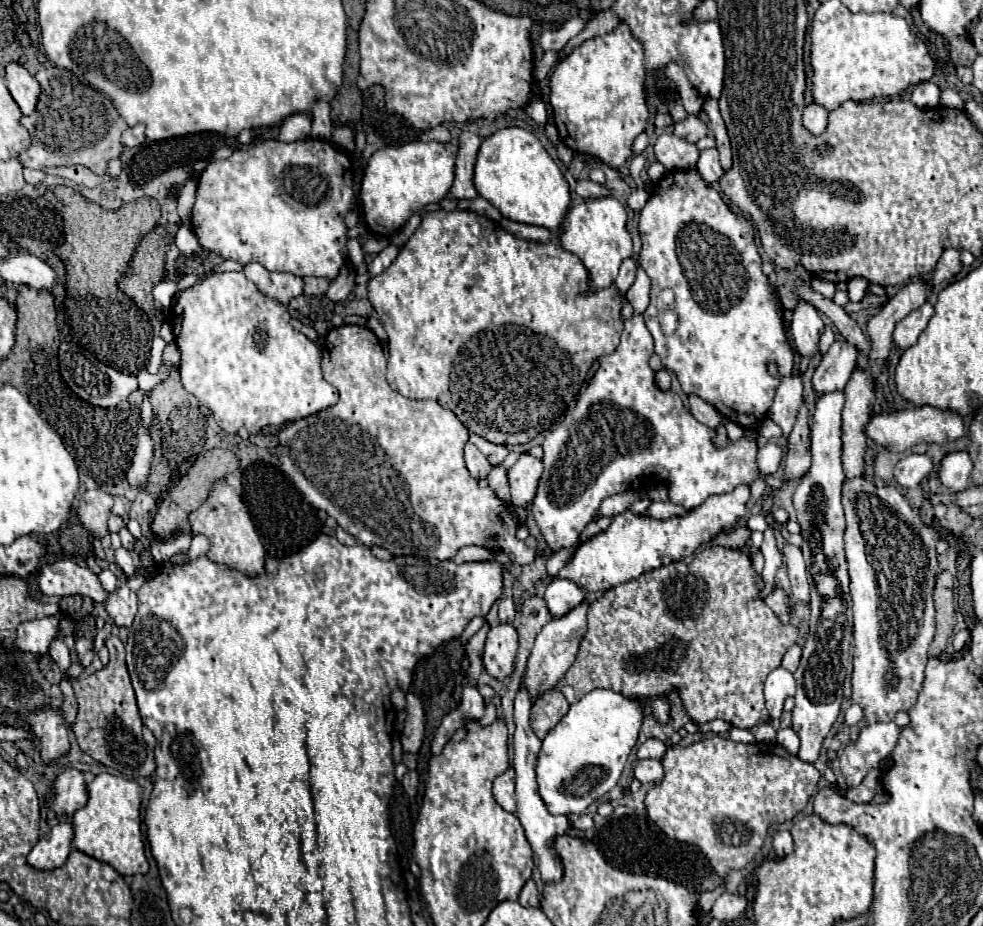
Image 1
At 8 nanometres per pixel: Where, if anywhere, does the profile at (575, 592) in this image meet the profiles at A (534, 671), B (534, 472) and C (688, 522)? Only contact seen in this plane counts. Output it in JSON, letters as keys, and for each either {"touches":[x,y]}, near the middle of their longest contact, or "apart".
{"A":{"touches":[571,609]},"B":"apart","C":{"touches":[574,583]}}

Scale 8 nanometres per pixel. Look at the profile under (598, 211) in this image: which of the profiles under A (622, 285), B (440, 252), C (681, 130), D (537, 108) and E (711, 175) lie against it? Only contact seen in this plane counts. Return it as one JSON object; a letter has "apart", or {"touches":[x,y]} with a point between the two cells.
{"A":{"touches":[619,269]},"B":{"touches":[582,265]},"C":"apart","D":"apart","E":"apart"}

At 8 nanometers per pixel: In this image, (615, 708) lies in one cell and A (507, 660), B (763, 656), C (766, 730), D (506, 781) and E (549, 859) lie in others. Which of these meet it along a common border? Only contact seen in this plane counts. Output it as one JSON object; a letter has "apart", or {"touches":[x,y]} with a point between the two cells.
{"A":"apart","B":{"touches":[620,695]},"C":"apart","D":"apart","E":{"touches":[537,786]}}

